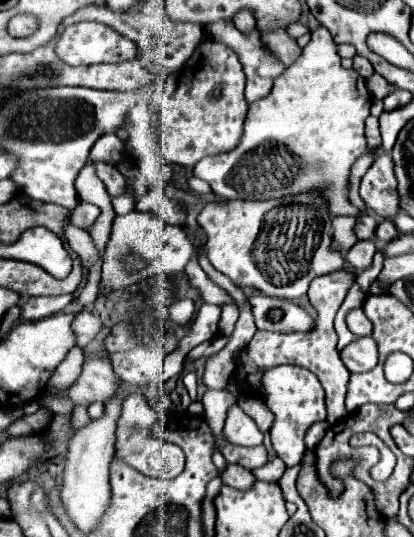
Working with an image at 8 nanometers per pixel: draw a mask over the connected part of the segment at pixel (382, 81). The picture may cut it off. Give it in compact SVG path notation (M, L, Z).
M374 74L374 76L370 76L368 80L366 80L366 84L368 84L368 90L372 92L372 96L374 96L374 100L382 100L384 96L388 96L396 86L394 84L390 84L386 78L382 78L380 74Z

